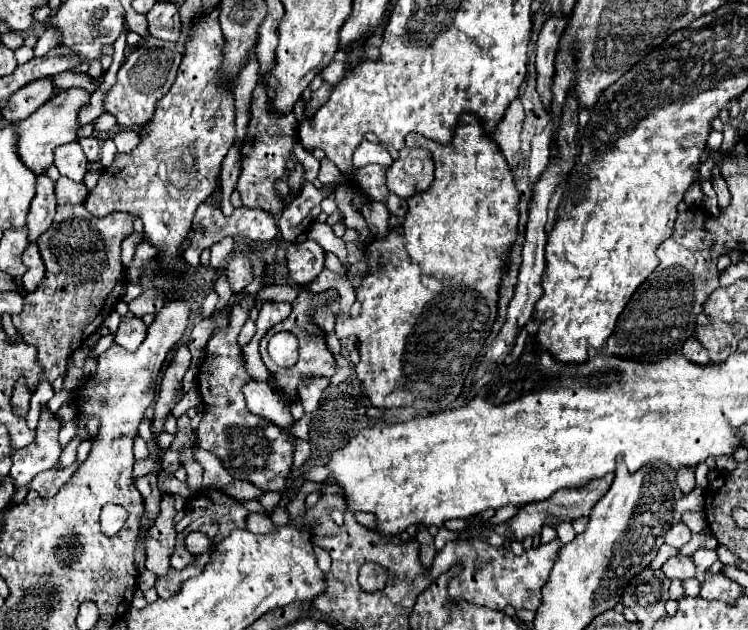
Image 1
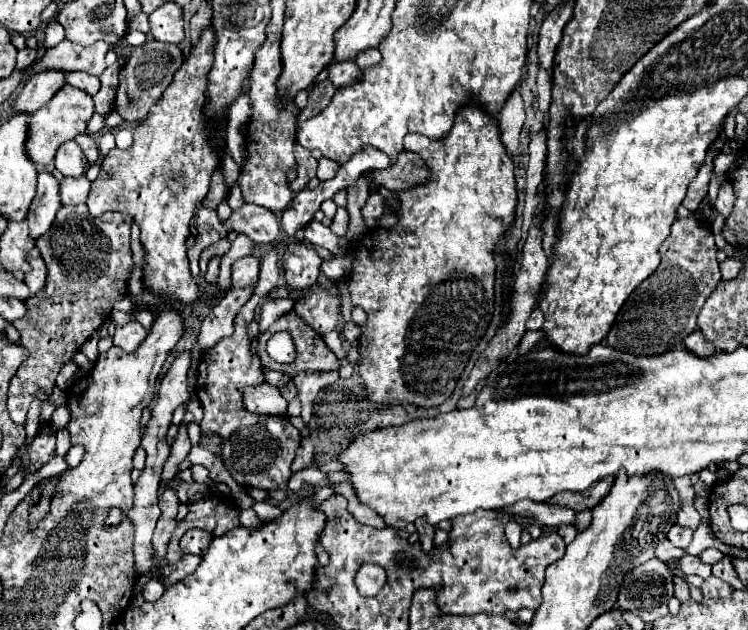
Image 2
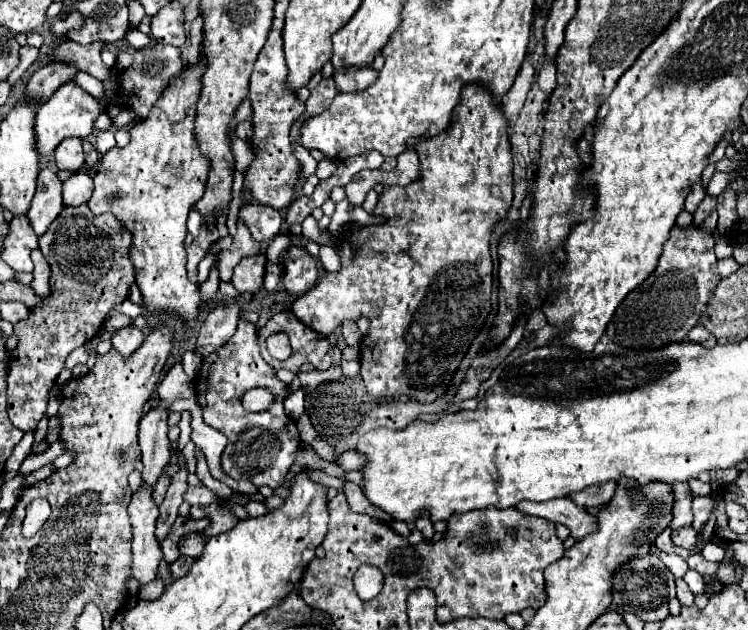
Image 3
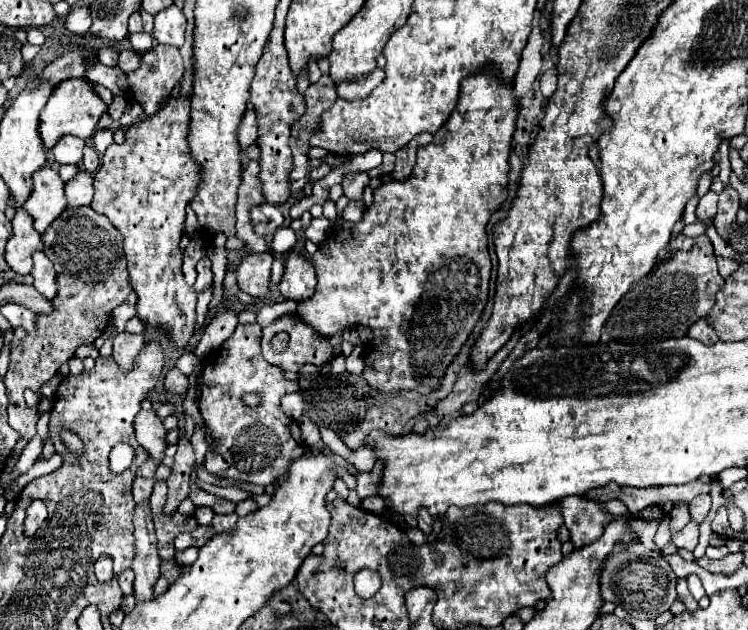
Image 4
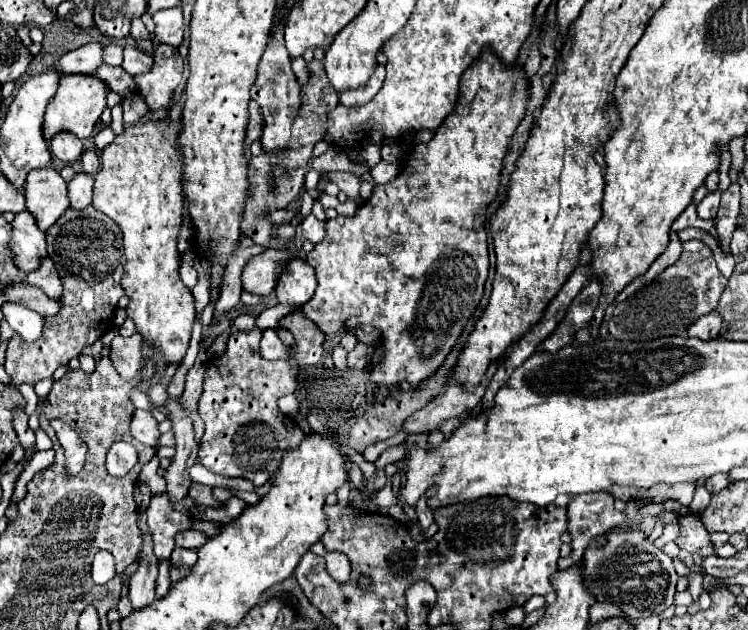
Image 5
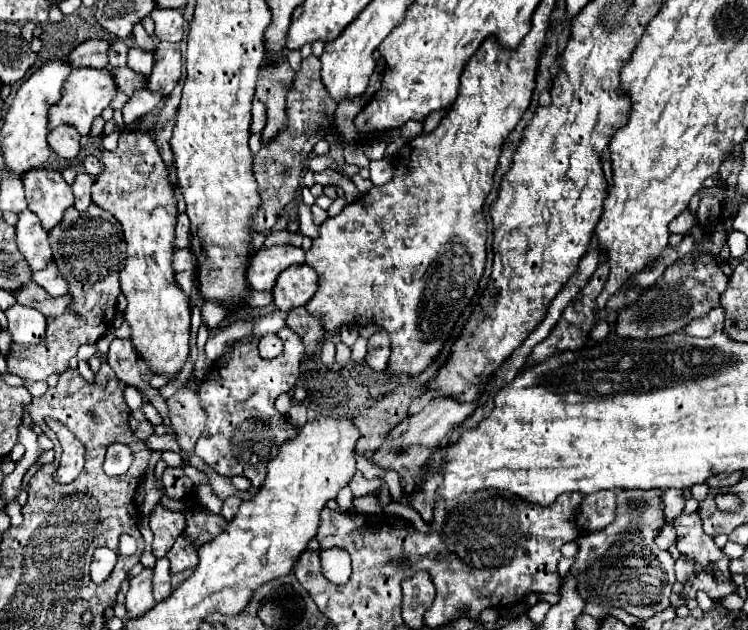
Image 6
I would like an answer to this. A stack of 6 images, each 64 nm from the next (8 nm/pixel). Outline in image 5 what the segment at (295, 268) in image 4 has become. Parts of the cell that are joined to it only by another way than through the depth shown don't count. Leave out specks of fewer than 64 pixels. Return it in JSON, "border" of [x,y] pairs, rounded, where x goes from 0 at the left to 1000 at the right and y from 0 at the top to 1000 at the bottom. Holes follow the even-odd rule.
{"border":[[[390,410],[369,451],[372,479],[388,479],[404,486],[417,473],[420,460],[422,460],[420,425],[406,413]]]}

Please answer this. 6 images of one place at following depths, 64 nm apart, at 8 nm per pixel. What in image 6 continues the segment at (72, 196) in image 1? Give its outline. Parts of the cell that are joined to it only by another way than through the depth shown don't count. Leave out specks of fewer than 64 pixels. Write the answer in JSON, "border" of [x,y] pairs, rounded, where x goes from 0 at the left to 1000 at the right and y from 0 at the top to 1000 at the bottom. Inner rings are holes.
{"border":[[[107,273],[96,292],[96,305],[99,305],[99,330],[102,333],[115,333],[123,317],[120,317],[120,298],[126,292],[126,283],[118,279],[115,273]]]}

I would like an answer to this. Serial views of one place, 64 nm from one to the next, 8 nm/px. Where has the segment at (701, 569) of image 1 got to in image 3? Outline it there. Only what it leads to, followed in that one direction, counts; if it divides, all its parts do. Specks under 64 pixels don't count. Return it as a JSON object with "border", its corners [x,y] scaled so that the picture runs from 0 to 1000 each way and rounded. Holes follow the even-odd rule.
{"border":[[[947,860],[944,867],[941,867],[941,873],[939,873],[939,883],[947,889],[947,892],[963,892],[965,886],[968,886],[968,870],[965,867],[960,867],[960,863],[952,863],[952,860]]]}

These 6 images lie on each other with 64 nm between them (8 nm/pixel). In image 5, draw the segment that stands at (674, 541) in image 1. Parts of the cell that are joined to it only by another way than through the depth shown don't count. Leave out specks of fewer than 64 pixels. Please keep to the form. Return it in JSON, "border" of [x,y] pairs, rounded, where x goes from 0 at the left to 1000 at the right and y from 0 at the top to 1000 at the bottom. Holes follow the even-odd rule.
{"border":[[[914,819],[909,829],[909,851],[904,854],[906,870],[920,873],[922,879],[939,876],[939,883],[952,879],[952,863],[949,863],[949,848],[939,835],[939,825],[933,819]]]}

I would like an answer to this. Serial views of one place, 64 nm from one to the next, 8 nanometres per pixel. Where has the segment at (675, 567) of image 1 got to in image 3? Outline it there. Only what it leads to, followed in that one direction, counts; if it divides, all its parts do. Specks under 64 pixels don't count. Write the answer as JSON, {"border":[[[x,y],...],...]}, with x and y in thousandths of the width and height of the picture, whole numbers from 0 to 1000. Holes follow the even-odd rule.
{"border":[[[925,879],[925,883],[920,883],[920,898],[925,902],[925,905],[930,905],[930,908],[936,908],[936,911],[957,911],[957,905],[960,905],[960,895],[952,895],[952,892],[944,892],[936,879]]]}

